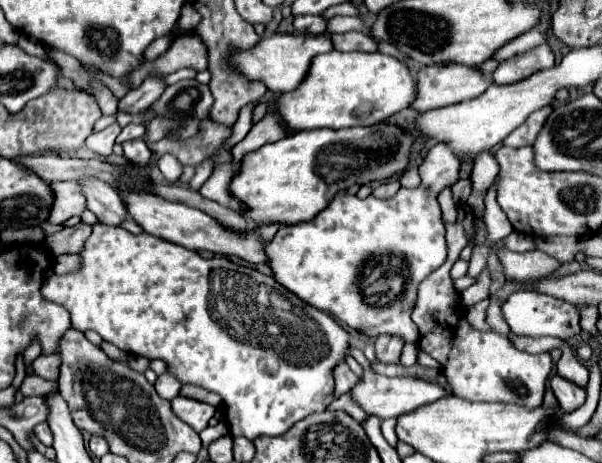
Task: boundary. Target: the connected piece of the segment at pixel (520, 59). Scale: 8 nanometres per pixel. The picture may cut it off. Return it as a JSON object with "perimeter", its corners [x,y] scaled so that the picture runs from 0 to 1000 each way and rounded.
{"perimeter":[[[900,95],[894,104],[884,104],[870,117],[860,117],[841,134],[834,134],[824,156],[817,160],[824,181],[854,181],[877,164],[884,164],[894,151],[907,151],[920,143],[920,117],[910,95]]]}

